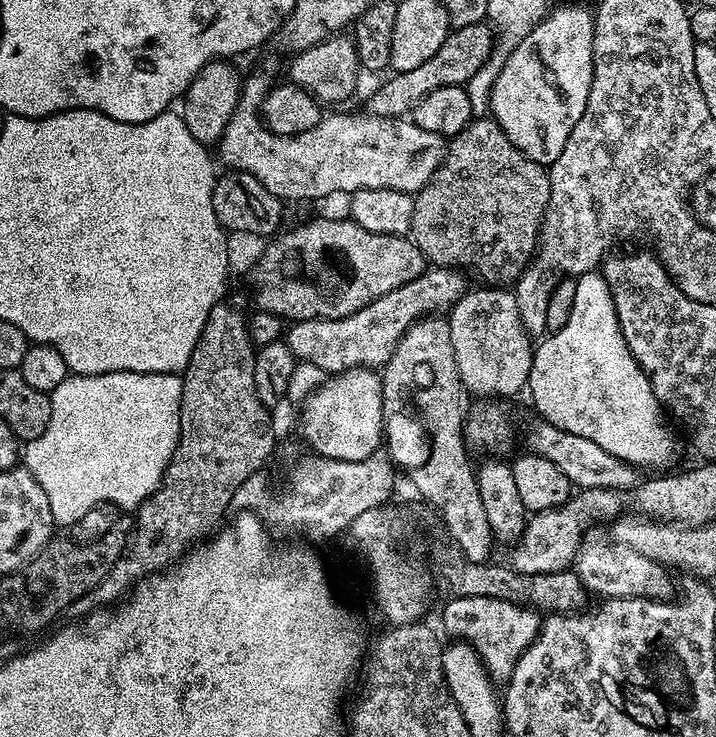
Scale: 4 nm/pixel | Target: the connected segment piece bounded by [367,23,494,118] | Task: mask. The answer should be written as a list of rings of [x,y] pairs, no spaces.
[[[487,23],[471,24],[461,28],[452,28],[446,42],[438,46],[438,50],[427,62],[422,62],[415,70],[396,72],[385,84],[380,84],[372,92],[368,100],[367,111],[373,116],[404,118],[411,113],[412,107],[426,94],[438,90],[442,86],[464,86],[474,74],[488,61],[494,47],[494,32]]]

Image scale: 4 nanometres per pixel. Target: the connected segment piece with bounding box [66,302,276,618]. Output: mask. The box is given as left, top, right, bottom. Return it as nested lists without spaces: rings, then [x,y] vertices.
[[[221,302],[210,310],[210,315],[206,320],[206,326],[202,326],[202,334],[198,338],[198,342],[194,346],[194,354],[190,354],[190,362],[184,368],[182,373],[182,394],[180,395],[180,437],[176,443],[176,449],[172,455],[172,461],[168,463],[168,468],[164,472],[164,479],[159,488],[140,505],[134,516],[134,531],[130,537],[130,543],[124,555],[118,558],[118,562],[114,562],[112,572],[106,578],[102,578],[102,582],[98,586],[94,586],[94,590],[90,590],[86,594],[82,594],[76,600],[72,601],[72,605],[67,608],[67,615],[76,616],[75,618],[83,618],[91,616],[93,612],[103,609],[105,606],[115,605],[117,602],[123,601],[125,597],[131,593],[140,581],[148,576],[153,576],[155,572],[163,572],[165,568],[172,567],[177,560],[184,557],[185,552],[189,548],[201,543],[217,527],[216,523],[224,516],[224,511],[233,507],[236,491],[238,486],[249,478],[250,474],[263,469],[266,462],[272,456],[272,451],[276,448],[276,432],[272,429],[272,416],[269,405],[263,404],[258,398],[258,390],[254,390],[254,362],[256,361],[257,349],[254,347],[251,336],[248,335],[249,321],[246,316],[234,306]]]

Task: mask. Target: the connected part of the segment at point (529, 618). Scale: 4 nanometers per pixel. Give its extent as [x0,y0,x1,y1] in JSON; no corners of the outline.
[444,596,541,681]

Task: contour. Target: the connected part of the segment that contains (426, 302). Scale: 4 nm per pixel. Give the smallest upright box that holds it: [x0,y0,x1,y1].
[286,267,466,374]

